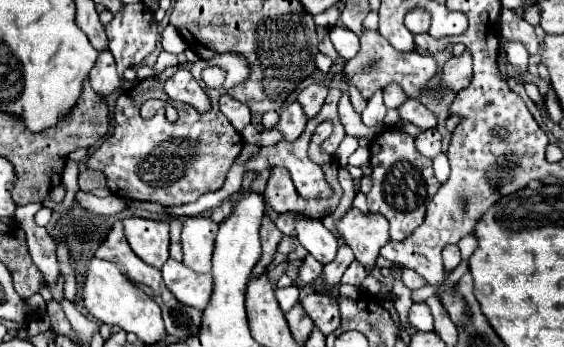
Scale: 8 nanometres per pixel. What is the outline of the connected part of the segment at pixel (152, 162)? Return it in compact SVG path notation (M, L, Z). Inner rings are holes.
M204 61L186 63L168 67L156 77L150 77L146 81L136 83L134 89L124 91L116 101L116 121L114 131L110 137L106 137L98 149L94 149L88 157L86 167L102 171L108 181L108 189L122 197L122 199L134 199L134 201L156 201L164 205L184 205L196 201L200 195L208 191L218 191L224 185L226 173L234 159L242 151L242 137L240 133L230 125L230 121L220 113L218 109L218 97L222 95L222 89L208 88L201 79L196 81L205 90L210 98L210 111L200 113L194 111L192 105L172 101L164 93L164 83L178 71L188 67L192 69L204 69ZM148 99L162 99L178 109L180 119L176 123L168 123L164 117L152 117L142 119L140 107Z

